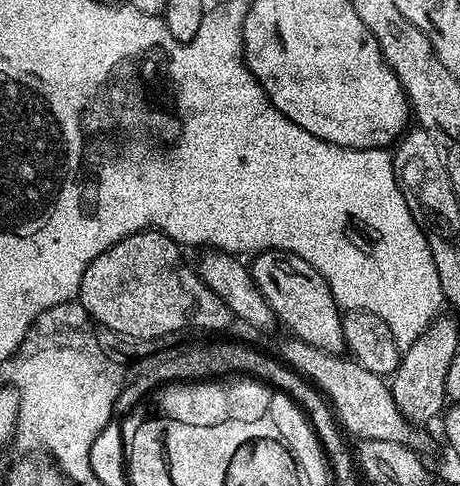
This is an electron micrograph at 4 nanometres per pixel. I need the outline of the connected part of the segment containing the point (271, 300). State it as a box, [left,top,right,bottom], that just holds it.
[248,251,346,355]

